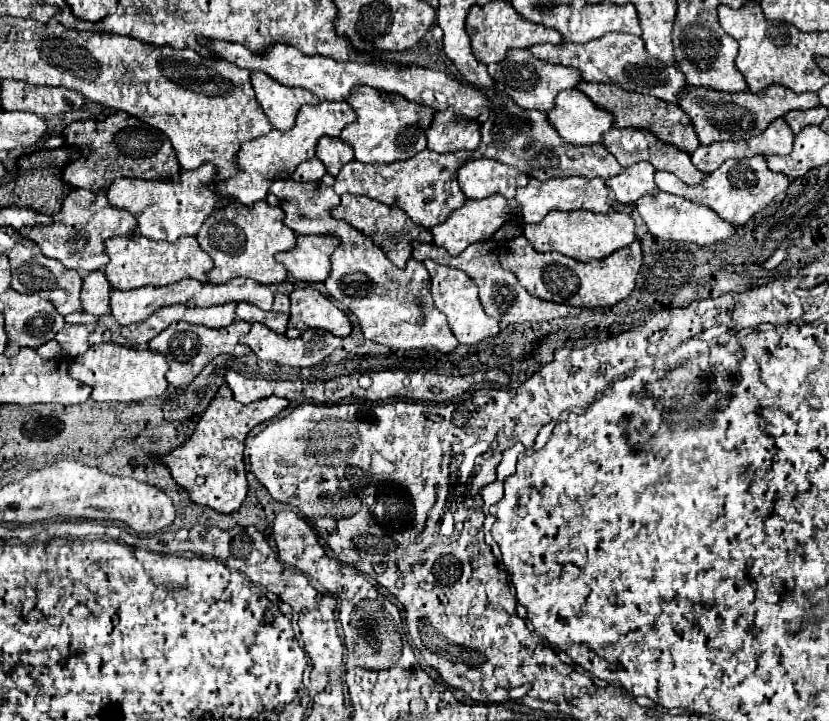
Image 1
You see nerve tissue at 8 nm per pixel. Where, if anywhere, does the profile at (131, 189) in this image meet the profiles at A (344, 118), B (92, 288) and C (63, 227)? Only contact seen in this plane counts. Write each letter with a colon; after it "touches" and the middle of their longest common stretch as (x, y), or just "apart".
A: touches (216, 190)
B: apart
C: touches (122, 208)

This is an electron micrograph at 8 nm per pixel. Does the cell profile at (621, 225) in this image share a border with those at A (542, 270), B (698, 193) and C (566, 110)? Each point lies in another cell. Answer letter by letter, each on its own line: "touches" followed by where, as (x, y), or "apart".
A: touches (571, 256)
B: apart
C: apart

